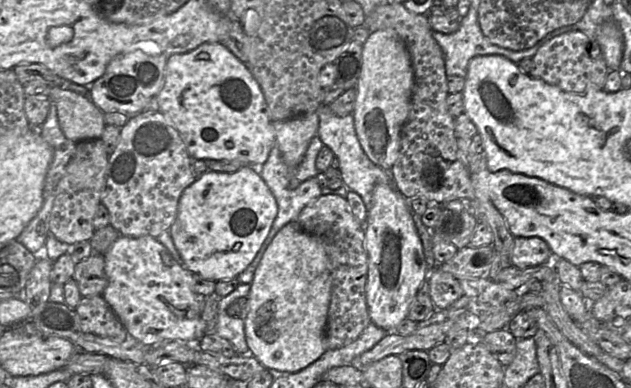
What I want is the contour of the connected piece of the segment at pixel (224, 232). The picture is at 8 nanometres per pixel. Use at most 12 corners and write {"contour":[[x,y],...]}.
{"contour":[[260,168],[208,170],[169,233],[189,271],[231,280],[269,234]]}

